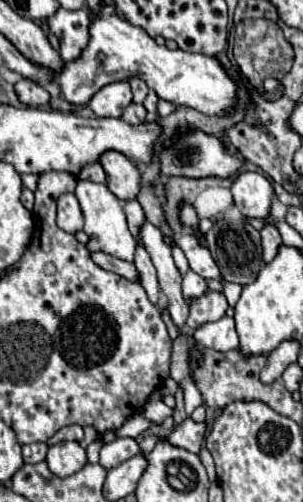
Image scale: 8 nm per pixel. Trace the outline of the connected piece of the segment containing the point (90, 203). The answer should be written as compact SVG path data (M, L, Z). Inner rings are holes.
M79 179L75 195L81 203L81 211L83 211L83 217L85 217L85 229L83 231L89 235L87 249L89 251L105 251L105 253L109 253L113 257L119 257L123 261L133 261L137 241L131 237L131 233L127 229L127 221L125 221L121 201L109 191L109 187L103 185L103 183Z

